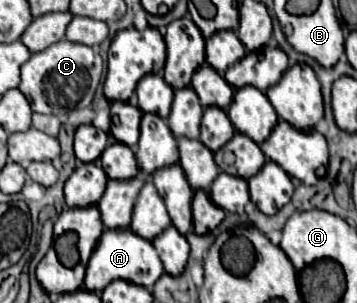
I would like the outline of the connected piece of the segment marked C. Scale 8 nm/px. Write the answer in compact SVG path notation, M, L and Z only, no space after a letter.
M65 39L53 43L45 51L31 55L31 59L21 69L19 91L27 97L35 113L65 117L73 109L85 109L87 105L91 105L101 79L101 71L103 59L93 47L71 43Z

